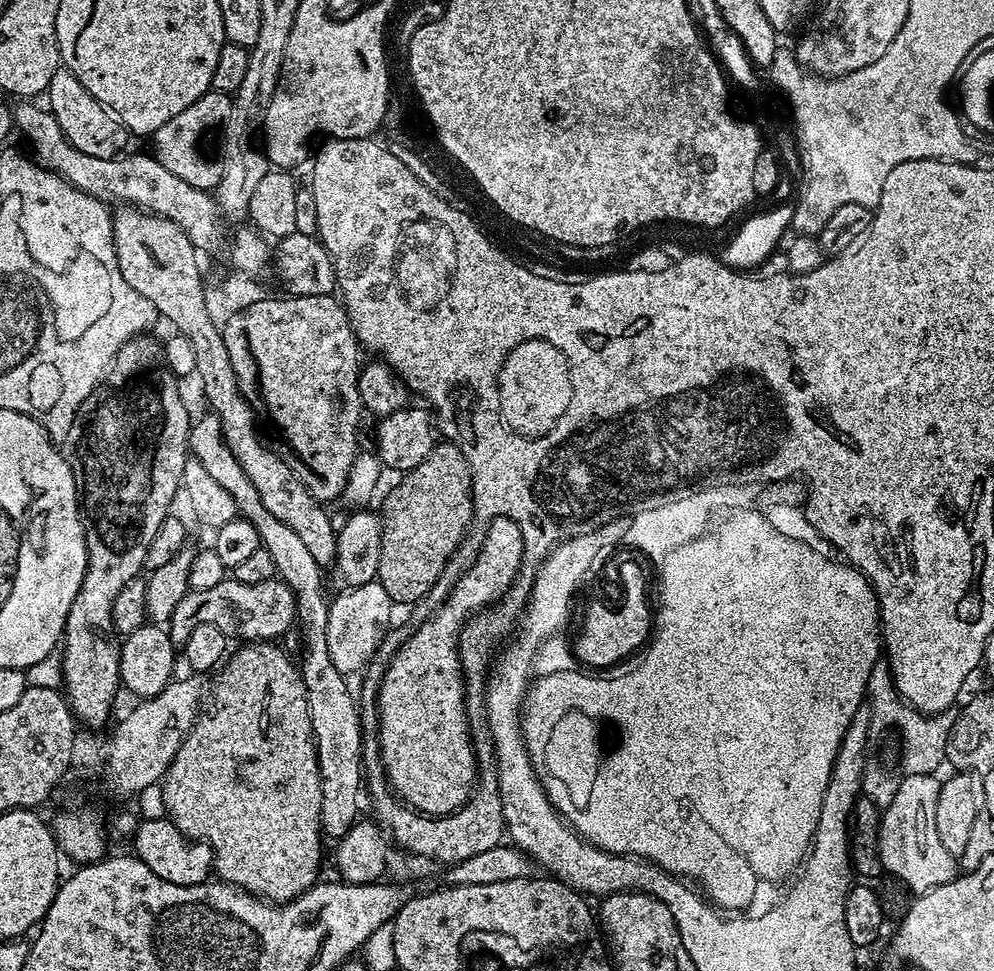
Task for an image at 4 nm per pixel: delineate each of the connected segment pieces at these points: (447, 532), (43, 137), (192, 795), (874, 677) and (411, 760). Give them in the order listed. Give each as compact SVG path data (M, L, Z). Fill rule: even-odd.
M451 442L433 444L430 454L414 466L414 470L403 473L400 480L388 492L384 505L378 508L382 540L380 542L380 575L378 582L390 596L400 596L400 600L412 600L412 596L420 596L428 584L440 572L440 564L444 564L444 556L452 552L454 540L460 540L460 532L464 529L464 518L468 517L468 495L472 489L470 466L462 454L462 450Z
M20 102L14 108L14 124L22 135L28 139L31 155L37 164L47 168L55 176L61 176L78 190L90 194L95 200L113 202L120 200L121 205L135 206L153 216L161 216L177 224L190 238L192 245L201 253L212 252L224 236L224 224L216 201L203 188L190 186L190 182L182 182L182 178L170 174L162 162L158 162L151 154L136 152L133 156L121 154L110 159L94 158L90 154L82 154L62 134L56 119L47 107L36 105L36 102Z
M248 642L231 653L223 661L222 667L215 673L216 681L210 684L210 695L206 700L206 707L196 717L192 729L186 734L177 750L172 764L162 779L165 810L167 819L182 830L182 834L189 840L203 842L212 847L212 863L214 872L223 883L232 884L234 887L253 896L267 900L277 906L296 899L306 890L310 890L321 879L320 876L320 840L322 829L320 815L322 814L322 782L318 770L318 754L316 753L316 739L310 722L310 710L306 698L304 679L300 677L297 661L283 651L276 642Z
M884 658L874 660L874 670L870 670L866 702L870 706L873 733L879 734L879 732L888 732L891 728L896 728L897 734L900 735L900 764L904 767L902 770L904 776L939 773L940 763L945 763L948 754L948 735L952 732L954 719L951 711L925 714L913 708L907 700L900 697L900 691L896 689L892 671L888 668L887 659Z
M448 612L439 618L426 622L426 626L416 628L414 638L410 642L399 645L395 649L396 657L388 664L388 669L382 672L382 726L378 730L380 741L384 747L382 762L388 767L387 783L392 783L391 791L401 799L411 802L416 808L435 816L447 816L448 808L454 805L454 800L440 793L438 785L432 777L442 784L447 774L456 773L457 791L466 791L470 786L474 770L471 769L471 751L468 748L465 733L464 715L461 706L456 702L456 691L452 686L446 686L446 630L452 626L446 622Z

